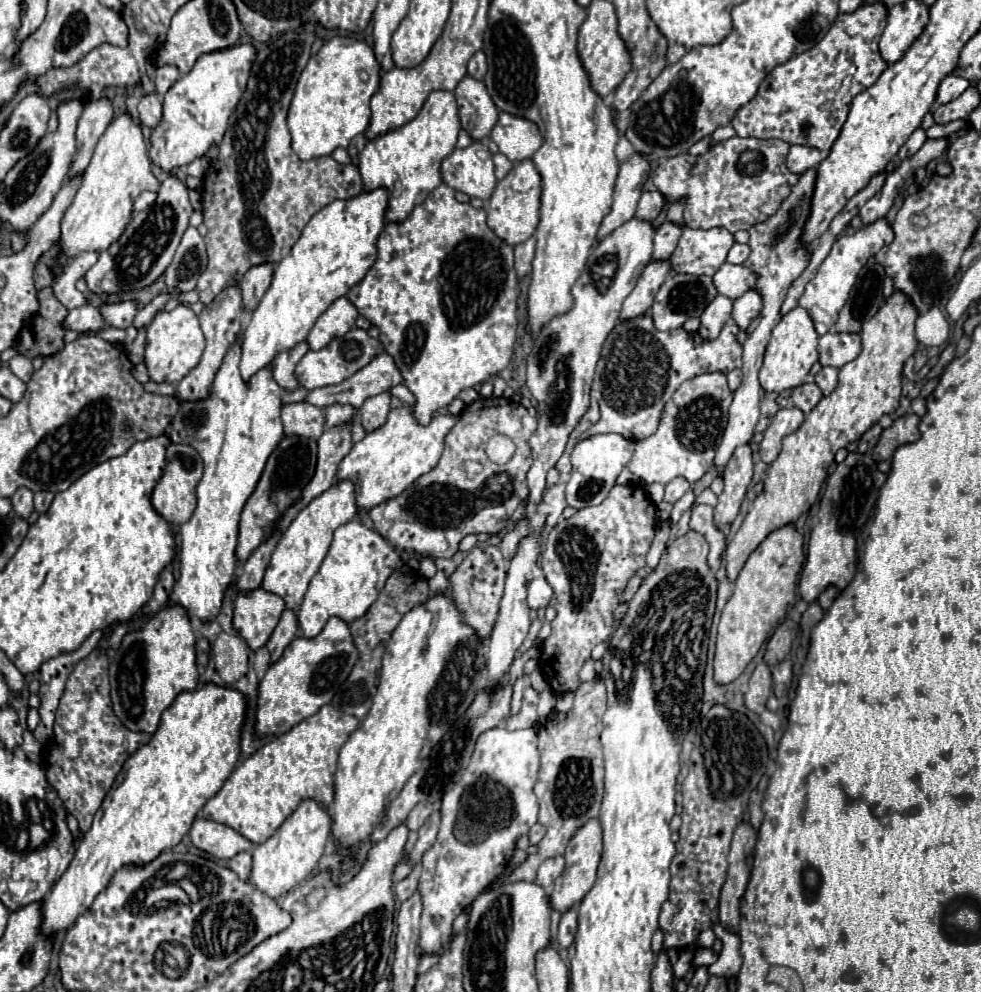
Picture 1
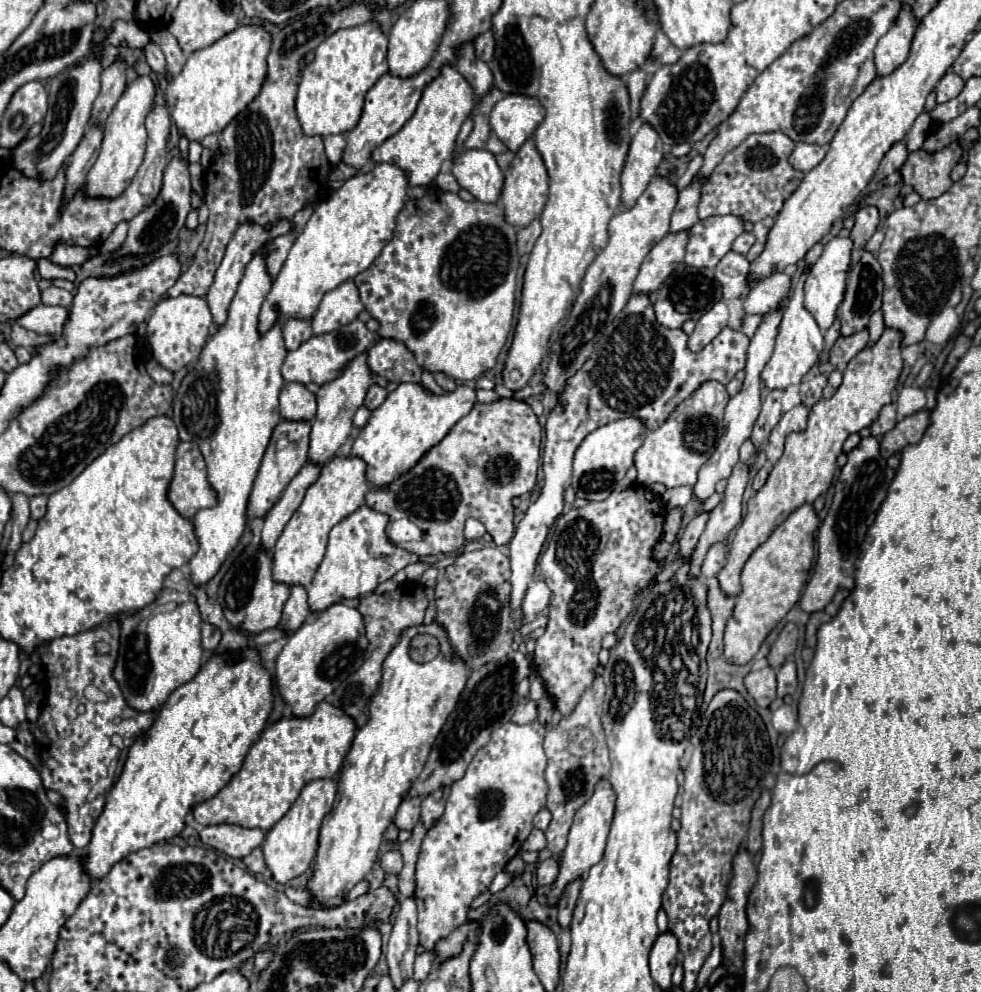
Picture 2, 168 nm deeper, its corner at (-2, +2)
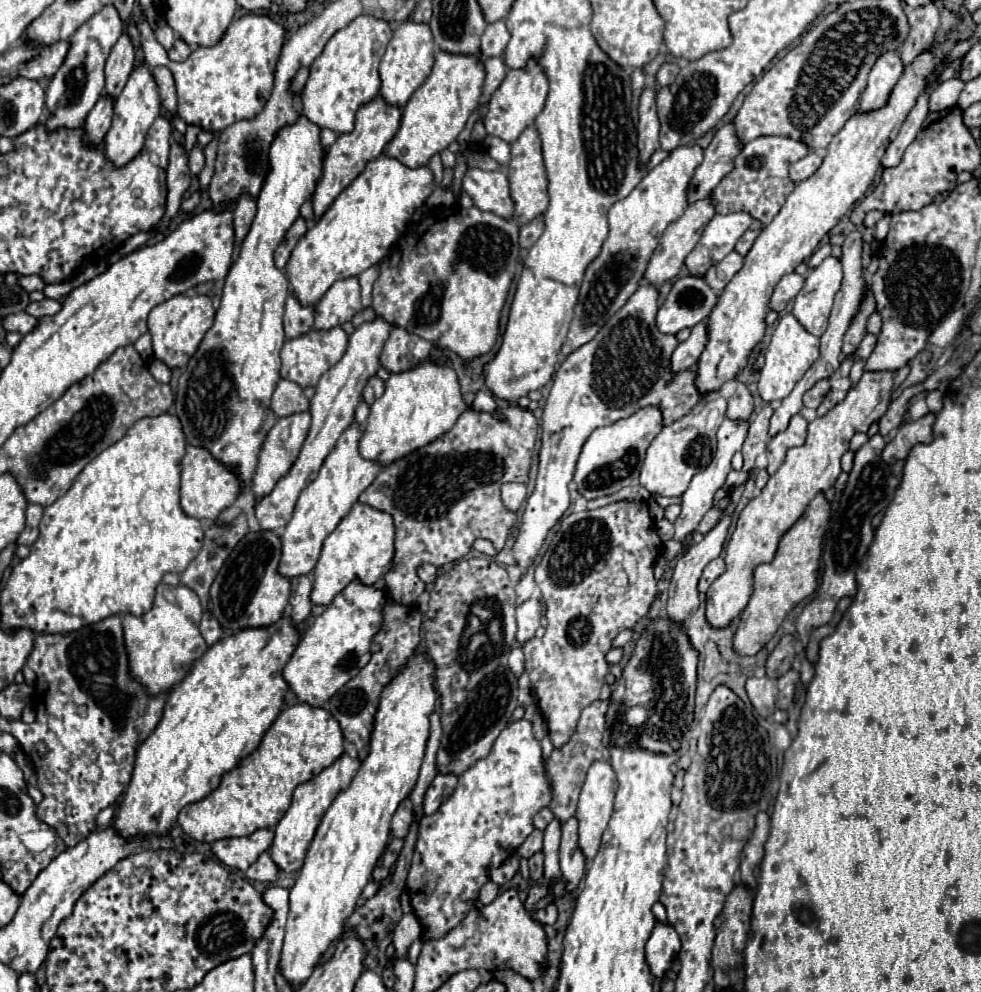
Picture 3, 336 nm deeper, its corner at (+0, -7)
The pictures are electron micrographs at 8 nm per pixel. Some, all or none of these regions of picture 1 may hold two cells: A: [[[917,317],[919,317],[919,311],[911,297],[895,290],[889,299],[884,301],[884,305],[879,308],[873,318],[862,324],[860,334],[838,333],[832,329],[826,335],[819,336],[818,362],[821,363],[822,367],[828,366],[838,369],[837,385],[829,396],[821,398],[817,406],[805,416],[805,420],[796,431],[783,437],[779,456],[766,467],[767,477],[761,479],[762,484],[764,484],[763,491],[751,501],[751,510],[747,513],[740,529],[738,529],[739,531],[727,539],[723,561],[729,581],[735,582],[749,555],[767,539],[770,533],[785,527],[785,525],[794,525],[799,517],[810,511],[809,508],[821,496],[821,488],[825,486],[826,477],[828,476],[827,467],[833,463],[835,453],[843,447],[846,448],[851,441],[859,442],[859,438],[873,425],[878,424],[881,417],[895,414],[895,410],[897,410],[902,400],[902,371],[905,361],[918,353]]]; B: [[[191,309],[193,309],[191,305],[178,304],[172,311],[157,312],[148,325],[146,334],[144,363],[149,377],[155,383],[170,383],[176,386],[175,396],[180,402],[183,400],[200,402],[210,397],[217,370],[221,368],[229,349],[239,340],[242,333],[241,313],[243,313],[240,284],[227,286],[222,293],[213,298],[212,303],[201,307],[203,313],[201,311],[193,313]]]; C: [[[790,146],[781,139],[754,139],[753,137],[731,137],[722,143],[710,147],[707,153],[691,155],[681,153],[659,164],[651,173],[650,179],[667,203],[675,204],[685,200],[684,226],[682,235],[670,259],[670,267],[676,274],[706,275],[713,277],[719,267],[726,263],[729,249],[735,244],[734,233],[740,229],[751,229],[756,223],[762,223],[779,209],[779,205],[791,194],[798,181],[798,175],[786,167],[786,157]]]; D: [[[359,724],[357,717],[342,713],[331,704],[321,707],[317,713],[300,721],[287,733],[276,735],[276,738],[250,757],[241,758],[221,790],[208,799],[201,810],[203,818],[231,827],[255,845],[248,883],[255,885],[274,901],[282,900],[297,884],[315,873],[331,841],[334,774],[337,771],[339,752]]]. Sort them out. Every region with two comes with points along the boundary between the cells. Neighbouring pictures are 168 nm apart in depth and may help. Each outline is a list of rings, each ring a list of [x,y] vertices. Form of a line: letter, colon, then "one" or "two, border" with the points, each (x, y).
A: two, border (860, 334), (861, 348), (858, 355), (838, 369)
B: two, border (198, 313), (198, 323), (205, 340), (205, 345), (196, 365), (176, 385)
C: two, border (684, 226), (690, 228), (721, 226), (732, 234)
D: two, border (330, 811), (314, 800), (303, 800), (263, 842), (255, 845)

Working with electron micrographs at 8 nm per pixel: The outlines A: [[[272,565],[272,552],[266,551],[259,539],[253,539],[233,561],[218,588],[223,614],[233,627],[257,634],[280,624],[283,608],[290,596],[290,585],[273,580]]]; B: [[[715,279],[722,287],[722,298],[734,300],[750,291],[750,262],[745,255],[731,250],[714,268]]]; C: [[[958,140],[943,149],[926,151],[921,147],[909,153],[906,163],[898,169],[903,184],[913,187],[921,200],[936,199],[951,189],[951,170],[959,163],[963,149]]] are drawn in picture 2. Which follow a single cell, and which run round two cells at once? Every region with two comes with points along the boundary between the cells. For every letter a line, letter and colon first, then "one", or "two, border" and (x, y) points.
A: one
B: one
C: one

